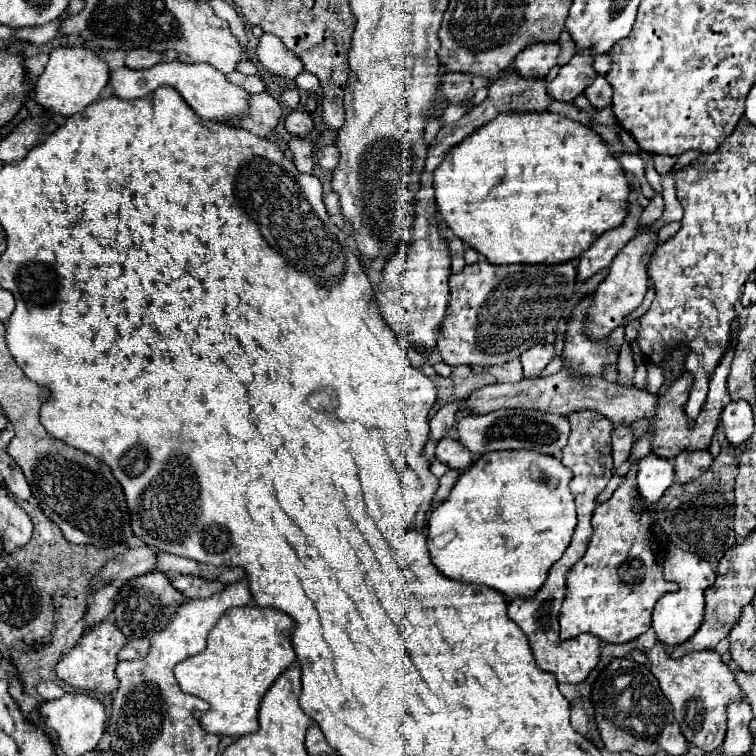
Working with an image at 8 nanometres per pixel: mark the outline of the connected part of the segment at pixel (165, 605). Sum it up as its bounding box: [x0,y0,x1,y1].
[115,571,185,639]

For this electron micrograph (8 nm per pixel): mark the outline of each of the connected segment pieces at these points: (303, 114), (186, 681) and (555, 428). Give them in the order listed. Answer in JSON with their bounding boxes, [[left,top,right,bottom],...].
[[285,111,313,137],[175,607,295,737],[457,409,569,455]]

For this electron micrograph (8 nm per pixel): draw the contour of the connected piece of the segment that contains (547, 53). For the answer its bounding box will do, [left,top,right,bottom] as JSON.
[515,41,561,77]

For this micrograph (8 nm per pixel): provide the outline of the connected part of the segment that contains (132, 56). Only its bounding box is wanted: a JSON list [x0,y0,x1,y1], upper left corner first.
[125,49,177,69]

